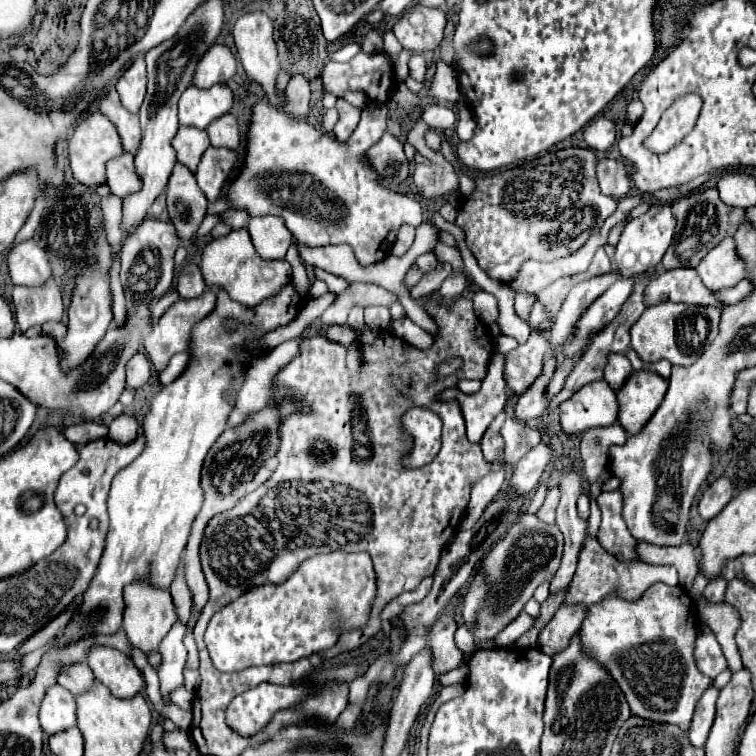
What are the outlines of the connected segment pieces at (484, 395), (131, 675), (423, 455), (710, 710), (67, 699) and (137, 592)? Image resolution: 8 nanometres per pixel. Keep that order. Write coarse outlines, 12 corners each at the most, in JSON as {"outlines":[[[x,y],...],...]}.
{"outlines":[[[493,354],[477,394],[447,390],[457,398],[467,438],[479,444],[483,432],[509,400],[505,356]],[[93,646],[87,664],[117,698],[145,684],[133,660]],[[413,406],[401,430],[413,438],[405,468],[429,464],[441,446],[441,418]],[[709,686],[689,728],[691,746],[703,748],[713,726],[719,690]],[[59,684],[45,690],[39,720],[45,734],[75,726],[75,700]],[[147,578],[125,586],[123,630],[157,650],[177,620],[169,590]]]}

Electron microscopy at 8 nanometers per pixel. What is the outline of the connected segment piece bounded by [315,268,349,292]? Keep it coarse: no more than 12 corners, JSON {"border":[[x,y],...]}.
{"border":[[315,268],[315,276],[329,292],[343,292],[349,286],[343,278]]}

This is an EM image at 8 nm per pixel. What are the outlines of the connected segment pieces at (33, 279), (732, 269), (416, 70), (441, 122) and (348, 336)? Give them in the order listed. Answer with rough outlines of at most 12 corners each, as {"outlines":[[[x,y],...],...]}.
{"outlines":[[[23,240],[7,252],[11,282],[41,286],[51,276],[47,254]],[[725,238],[695,268],[709,290],[745,276],[733,238]],[[411,54],[411,78],[423,80],[427,60],[423,54]],[[427,104],[423,118],[429,128],[455,126],[449,106]],[[329,326],[325,338],[337,344],[351,344],[357,330],[351,326]]]}

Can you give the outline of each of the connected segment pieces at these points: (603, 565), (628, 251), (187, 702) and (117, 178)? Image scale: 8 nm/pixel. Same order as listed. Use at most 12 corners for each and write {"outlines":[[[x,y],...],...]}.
{"outlines":[[[587,536],[563,604],[631,602],[675,566],[623,562]],[[669,204],[625,224],[615,246],[623,278],[655,268],[675,234]],[[175,690],[169,700],[179,708],[193,706],[193,694],[185,690]],[[133,156],[107,162],[107,186],[119,198],[141,188]]]}

